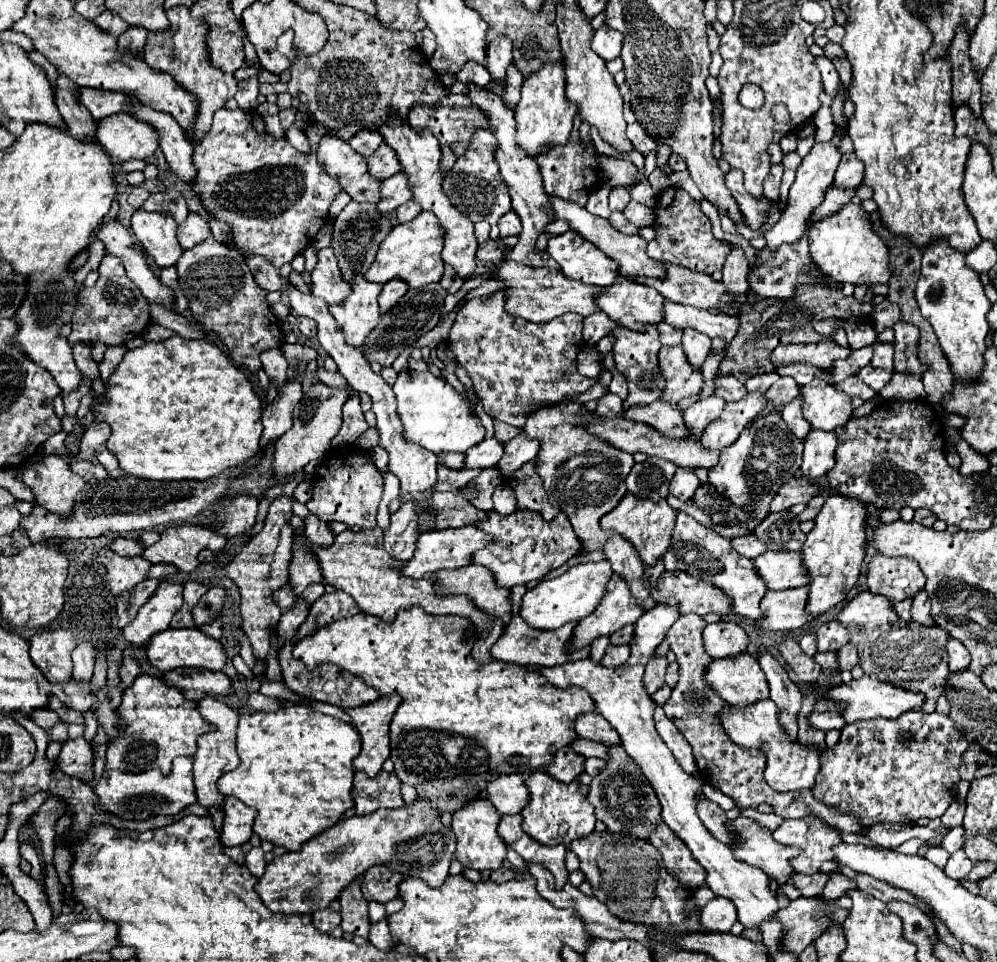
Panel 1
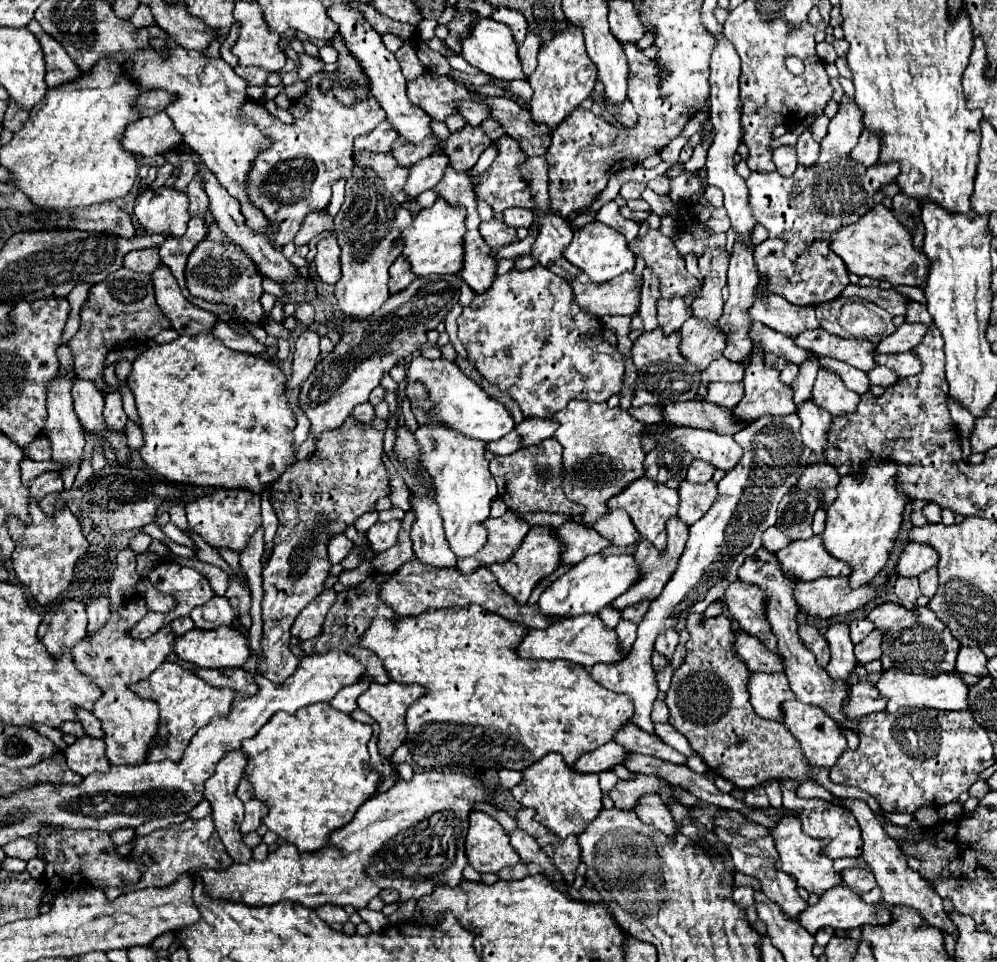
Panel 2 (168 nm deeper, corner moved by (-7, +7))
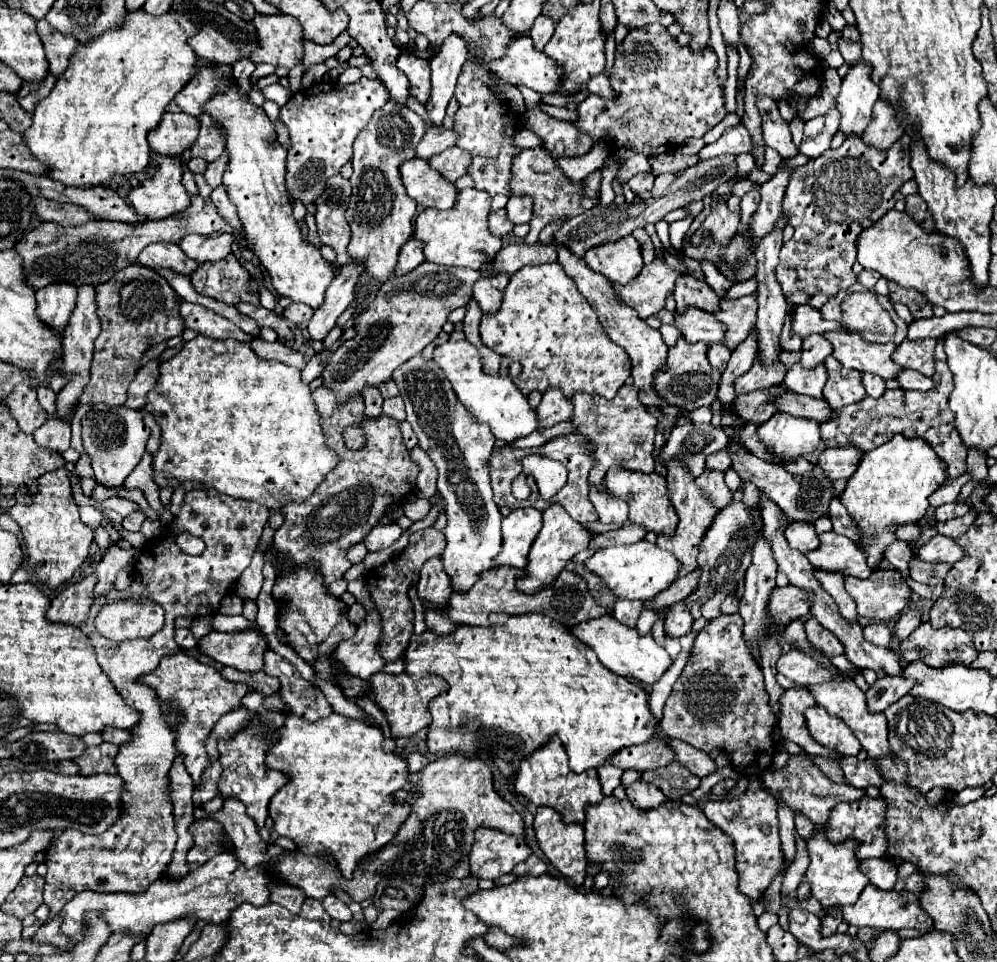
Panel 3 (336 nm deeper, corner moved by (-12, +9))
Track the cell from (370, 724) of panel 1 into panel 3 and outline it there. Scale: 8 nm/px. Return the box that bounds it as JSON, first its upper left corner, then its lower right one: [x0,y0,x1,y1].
[370,672,446,738]

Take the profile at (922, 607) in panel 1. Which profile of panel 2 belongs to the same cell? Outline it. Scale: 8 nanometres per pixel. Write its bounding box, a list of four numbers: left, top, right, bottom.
[919,568,939,598]

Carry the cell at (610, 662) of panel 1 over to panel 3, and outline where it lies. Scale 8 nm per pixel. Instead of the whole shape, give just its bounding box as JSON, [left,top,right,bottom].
[614,600,644,628]

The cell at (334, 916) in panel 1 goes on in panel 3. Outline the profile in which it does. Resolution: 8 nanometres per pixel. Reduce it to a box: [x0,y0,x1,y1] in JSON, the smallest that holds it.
[322,894,352,922]

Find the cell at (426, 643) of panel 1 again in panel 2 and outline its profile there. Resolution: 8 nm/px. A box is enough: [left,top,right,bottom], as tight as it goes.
[361,604,633,770]

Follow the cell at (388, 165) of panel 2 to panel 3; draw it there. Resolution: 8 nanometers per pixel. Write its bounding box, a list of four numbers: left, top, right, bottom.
[400,158,458,210]

